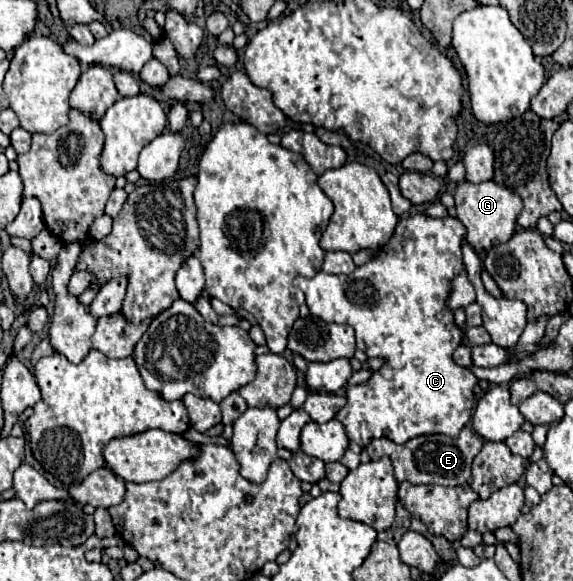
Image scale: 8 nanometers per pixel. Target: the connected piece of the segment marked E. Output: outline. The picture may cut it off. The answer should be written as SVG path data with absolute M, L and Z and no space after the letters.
M464 427L458 437L448 437L440 433L432 435L420 435L410 439L404 445L396 445L388 439L372 439L370 445L366 447L370 459L380 459L380 457L390 457L394 463L394 475L396 479L410 481L412 485L444 485L444 487L456 487L464 485L470 481L470 465L472 459L480 453L484 445L484 439L470 427Z

